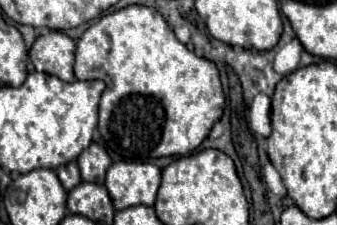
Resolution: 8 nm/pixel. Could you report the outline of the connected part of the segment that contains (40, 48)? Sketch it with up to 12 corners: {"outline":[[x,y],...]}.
{"outline":[[50,31],[34,41],[36,71],[74,81],[76,45]]}

